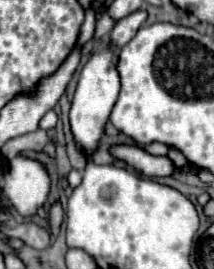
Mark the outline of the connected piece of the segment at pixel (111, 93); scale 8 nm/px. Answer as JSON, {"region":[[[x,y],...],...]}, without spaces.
{"region":[[[104,44],[100,52],[92,54],[90,60],[84,64],[78,86],[72,98],[72,108],[70,108],[70,126],[76,138],[76,144],[82,152],[92,154],[98,146],[98,140],[104,132],[104,124],[110,118],[112,106],[118,100],[120,94],[120,74],[118,74],[118,52],[110,46]]]}

